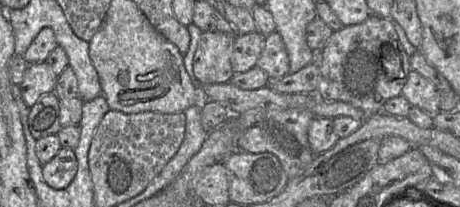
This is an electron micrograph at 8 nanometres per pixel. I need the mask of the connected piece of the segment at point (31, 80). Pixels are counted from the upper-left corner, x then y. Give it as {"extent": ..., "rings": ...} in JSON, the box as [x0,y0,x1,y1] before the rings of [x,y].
{"extent":[19,61,57,108],"rings":[[[46,61],[29,65],[19,85],[25,104],[31,108],[43,95],[54,93],[57,80]]]}

